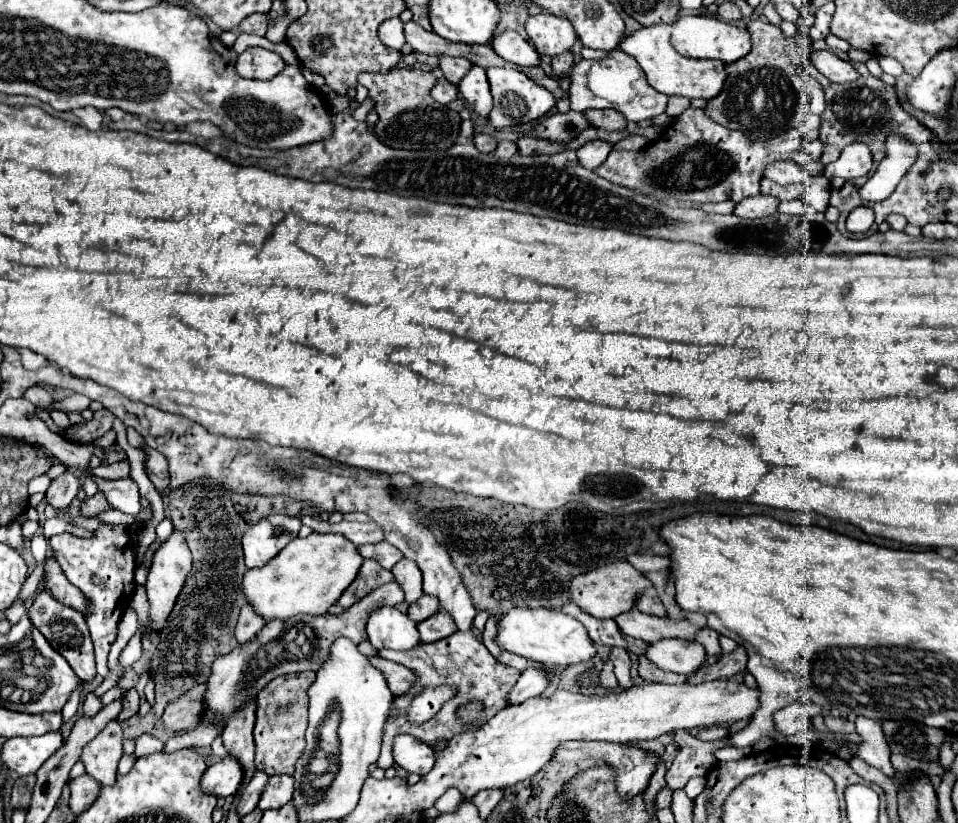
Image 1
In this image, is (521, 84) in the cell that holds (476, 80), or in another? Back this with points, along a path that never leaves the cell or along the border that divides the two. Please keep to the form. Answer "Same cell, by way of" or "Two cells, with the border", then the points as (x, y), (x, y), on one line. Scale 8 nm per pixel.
Two cells, with the border (487, 69), (487, 79), (489, 82), (491, 95), (493, 96), (493, 108), (492, 111), (489, 113), (487, 120)

